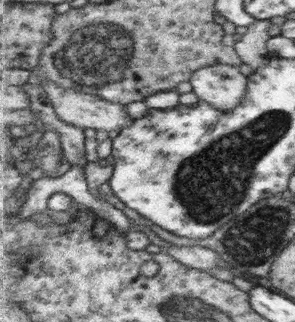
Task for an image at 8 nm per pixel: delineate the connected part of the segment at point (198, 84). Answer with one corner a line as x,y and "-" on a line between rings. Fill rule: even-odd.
213,65
195,71
191,79
199,100
205,100
219,110
235,110
243,104
250,78
239,66

